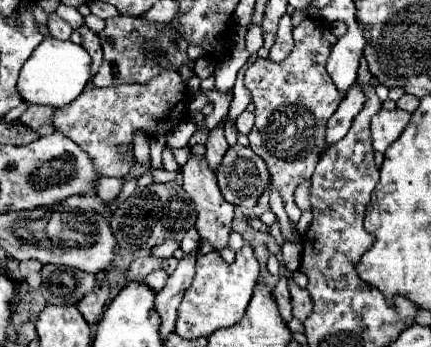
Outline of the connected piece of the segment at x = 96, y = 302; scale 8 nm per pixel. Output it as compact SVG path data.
M97 275L97 277L99 277L99 285L103 285L103 287L99 287L97 291L85 295L79 301L79 305L77 305L77 309L87 319L89 325L97 325L99 323L99 319L103 317L103 309L105 309L107 297L109 297L109 283L107 283L107 279L101 277L101 275Z

